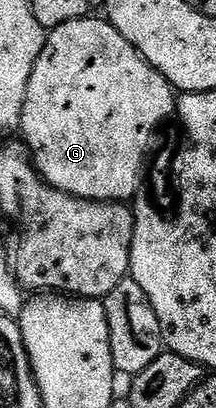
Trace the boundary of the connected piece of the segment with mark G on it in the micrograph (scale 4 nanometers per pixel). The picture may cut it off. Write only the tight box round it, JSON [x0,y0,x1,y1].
[20,16,176,204]

